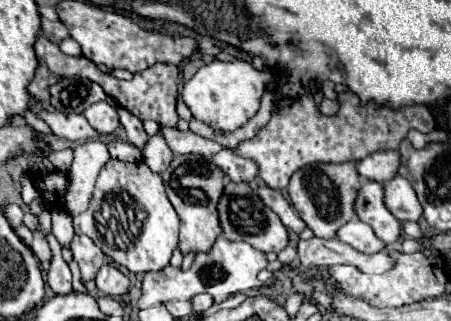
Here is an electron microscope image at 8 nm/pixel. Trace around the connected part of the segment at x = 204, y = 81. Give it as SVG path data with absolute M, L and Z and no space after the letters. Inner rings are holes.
M213 60L205 64L203 68L199 68L189 82L185 82L181 98L191 110L193 118L209 124L213 130L231 132L241 128L245 122L249 122L257 114L261 96L267 88L275 86L273 82L279 82L279 76L271 70L257 72L249 62L239 62L239 60L235 62Z

